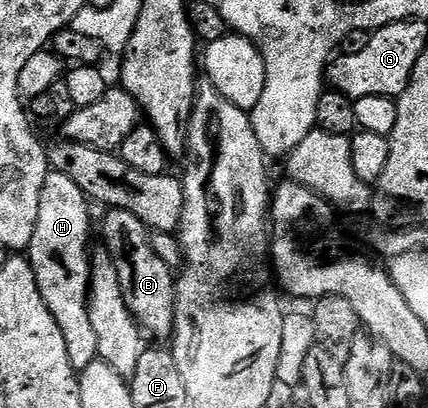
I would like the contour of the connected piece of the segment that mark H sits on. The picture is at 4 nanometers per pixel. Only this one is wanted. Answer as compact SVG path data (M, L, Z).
M53 171L47 172L44 187L40 187L40 211L36 215L36 231L32 235L32 243L28 250L28 260L32 271L36 275L36 287L40 287L40 295L52 311L52 319L56 319L56 327L64 334L64 347L68 347L68 359L75 371L88 368L93 361L98 360L96 351L96 335L92 322L88 319L90 306L90 208L91 202L68 179L68 175L60 175Z

